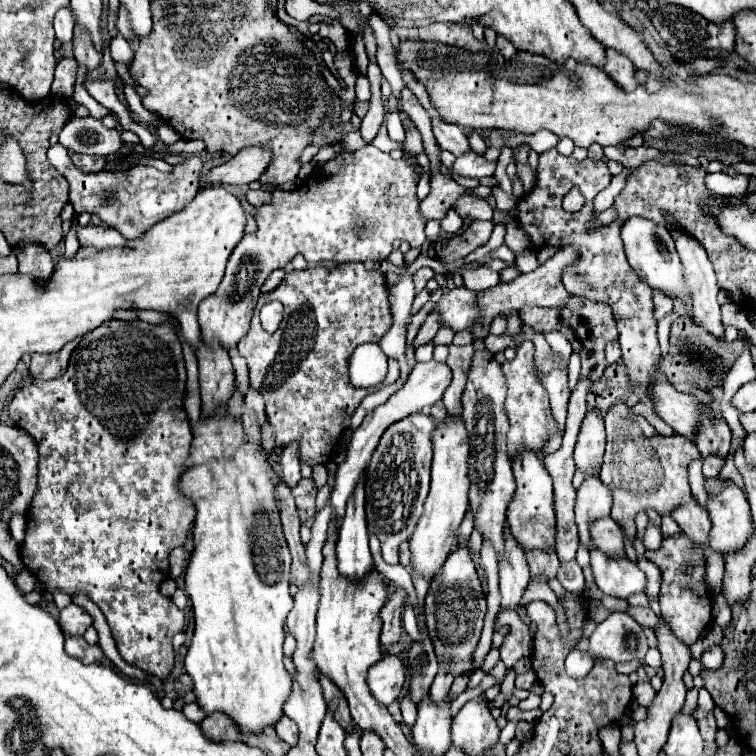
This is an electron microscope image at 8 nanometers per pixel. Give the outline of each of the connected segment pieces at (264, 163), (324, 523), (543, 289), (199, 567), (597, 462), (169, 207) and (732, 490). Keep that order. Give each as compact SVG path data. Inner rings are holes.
M243 148L237 156L233 156L229 162L213 168L207 176L205 182L213 184L251 184L259 180L259 176L269 168L271 164L271 150L269 148Z
M417 362L415 368L411 370L409 380L405 382L405 386L403 386L399 392L395 392L385 404L377 406L371 414L367 414L365 420L363 420L363 424L353 432L353 438L351 438L349 448L347 448L347 462L343 462L343 464L337 468L337 476L335 476L337 484L335 484L335 490L331 492L331 498L329 498L327 506L315 516L315 522L313 522L313 526L311 526L311 542L309 542L309 546L307 546L307 564L309 564L309 568L311 568L315 574L317 574L319 568L321 568L321 560L323 560L321 550L323 550L323 544L325 544L325 540L327 540L327 528L329 528L329 522L331 522L331 514L333 514L333 512L337 514L337 528L339 528L339 524L341 524L341 520L343 520L343 514L345 514L345 504L347 504L349 496L353 494L355 484L357 484L357 480L361 478L363 470L367 468L367 464L369 464L369 460L371 460L371 454L375 452L375 448L377 448L377 444L379 444L383 432L385 432L391 424L395 424L397 420L403 420L403 418L407 418L407 416L411 416L411 414L415 414L415 412L421 412L421 410L427 408L427 406L433 406L435 402L439 402L439 400L443 398L443 392L447 390L449 384L451 384L451 370L449 370L447 364Z
M563 248L553 254L545 264L541 264L537 270L529 274L519 274L511 284L497 284L495 288L489 288L485 292L473 292L467 288L455 288L449 294L441 296L437 304L437 312L443 316L443 326L449 326L453 330L467 330L475 320L481 320L483 324L491 324L495 314L503 314L507 308L519 310L523 304L535 304L545 308L557 308L559 304L573 298L561 284L561 272L571 266L577 260L577 252L573 248Z
M229 412L225 414L215 414L211 418L199 418L199 422L195 426L191 426L193 432L193 442L191 442L191 452L185 460L185 472L181 474L183 478L179 478L179 490L183 492L183 496L187 496L193 506L195 506L195 524L193 524L193 552L185 570L185 590L191 598L193 604L193 616L195 616L195 634L189 646L189 652L185 656L185 668L187 674L193 678L195 682L195 696L199 700L199 706L205 714L213 714L213 712L225 712L227 716L231 716L235 720L235 724L239 726L241 732L261 732L271 724L277 724L279 718L283 716L283 702L287 700L289 692L291 692L291 676L283 666L283 622L289 614L289 610L293 608L293 598L289 594L289 566L291 566L291 554L287 548L287 540L283 536L283 528L281 528L281 518L279 518L279 506L277 506L277 498L275 498L275 486L279 484L277 478L269 476L271 470L271 462L269 462L269 452L261 446L261 444L253 444L247 440L245 430L243 430L243 422L239 418L233 418Z
M593 408L583 418L581 432L577 436L577 444L575 444L577 468L583 470L587 476L591 476L591 470L601 466L603 452L605 452L605 424L601 412Z
M55 144L47 150L49 162L67 178L69 182L69 200L77 214L89 212L97 214L103 224L115 228L127 240L135 240L145 234L153 224L165 220L173 212L179 212L185 204L189 204L199 190L199 172L203 168L203 160L199 156L189 156L183 164L177 164L171 174L157 172L153 166L135 166L127 172L81 172L71 162L67 148Z
M727 480L727 486L719 494L707 498L707 512L713 524L709 546L715 552L733 552L747 544L753 520L747 496L733 480Z

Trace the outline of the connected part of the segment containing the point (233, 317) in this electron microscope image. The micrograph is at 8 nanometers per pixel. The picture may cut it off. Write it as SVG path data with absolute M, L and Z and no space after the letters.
M341 136L341 138L335 140L335 142L331 142L331 148L335 150L335 156L333 156L329 162L325 162L323 166L317 166L317 168L313 170L313 174L311 174L311 176L309 176L309 178L307 178L299 188L289 190L289 192L285 192L285 190L275 190L273 196L271 196L271 202L269 202L269 204L257 206L257 214L255 214L255 220L257 220L257 232L253 232L253 234L245 234L245 236L243 236L243 240L235 246L235 250L233 250L229 262L227 262L227 272L225 272L223 282L219 284L219 288L217 288L211 296L207 296L207 298L199 304L199 326L201 326L201 334L203 334L205 342L219 340L219 342L223 344L225 350L229 350L231 346L237 346L237 340L243 338L243 336L249 332L249 320L251 320L251 316L253 316L253 308L255 308L257 298L259 298L259 294L261 294L261 286L265 284L265 280L269 278L269 274L271 274L273 270L277 270L277 268L285 268L285 264L289 264L297 254L303 254L305 260L307 260L309 264L317 264L317 262L323 262L323 260L335 260L335 262L341 264L341 262L385 260L385 258L391 254L391 250L393 250L393 242L395 242L395 240L405 240L405 242L409 242L411 248L421 248L421 246L425 244L427 238L425 238L425 232L423 232L423 230L425 230L427 220L425 220L425 218L421 216L421 212L419 212L419 204L421 204L421 200L419 200L417 194L415 194L417 188L413 188L413 184L417 182L417 170L415 170L415 168L417 168L417 162L413 162L413 158L393 160L387 152L377 150L377 148L371 146L371 144L359 148L359 150L349 150L349 148L343 148L343 146L341 146L343 138L345 138L345 136Z

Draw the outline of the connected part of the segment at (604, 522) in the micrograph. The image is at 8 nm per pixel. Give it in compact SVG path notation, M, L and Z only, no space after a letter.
M603 516L591 522L591 542L595 548L611 556L621 556L625 552L623 534L611 516Z

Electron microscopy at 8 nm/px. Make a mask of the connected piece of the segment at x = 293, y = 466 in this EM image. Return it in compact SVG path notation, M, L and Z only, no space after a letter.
M291 442L283 448L281 454L281 468L283 468L283 482L293 488L301 480L301 466L299 466L299 442Z

